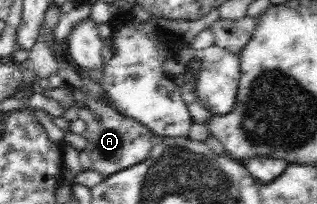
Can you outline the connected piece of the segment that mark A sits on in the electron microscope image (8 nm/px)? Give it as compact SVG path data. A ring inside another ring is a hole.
M85 78L84 82L87 84L89 95L86 96L87 108L80 110L79 118L87 123L87 129L81 135L88 143L86 151L92 160L93 170L106 178L134 164L144 162L153 145L151 130L146 125L106 107L104 103L96 103L93 98L104 91L101 84L94 85Z

